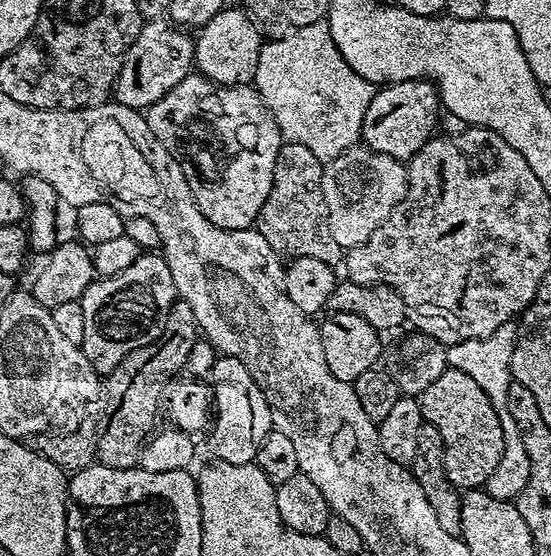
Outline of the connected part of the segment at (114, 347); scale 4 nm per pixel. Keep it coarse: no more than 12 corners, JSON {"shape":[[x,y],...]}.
{"shape":[[142,253],[83,292],[81,351],[99,376],[159,340],[178,301]]}

